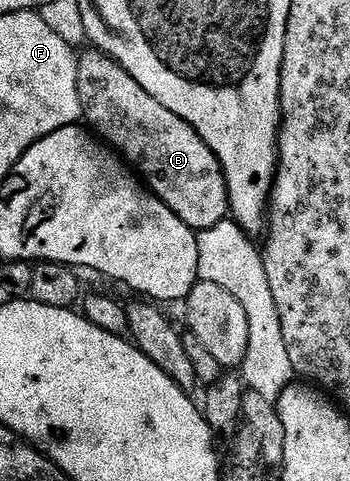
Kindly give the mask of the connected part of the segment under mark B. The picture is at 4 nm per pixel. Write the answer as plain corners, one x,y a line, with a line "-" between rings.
89,50
78,55
78,92
93,134
109,144
184,225
196,233
220,225
230,215
230,198
216,153
188,121
176,117
172,109
164,109
116,60
103,51

